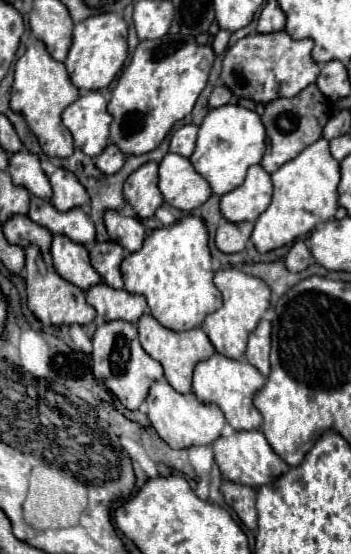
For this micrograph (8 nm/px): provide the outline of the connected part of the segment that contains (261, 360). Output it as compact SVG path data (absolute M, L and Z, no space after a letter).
M261 321L257 329L249 335L245 359L253 367L257 367L263 377L269 375L269 351L271 351L271 323Z

